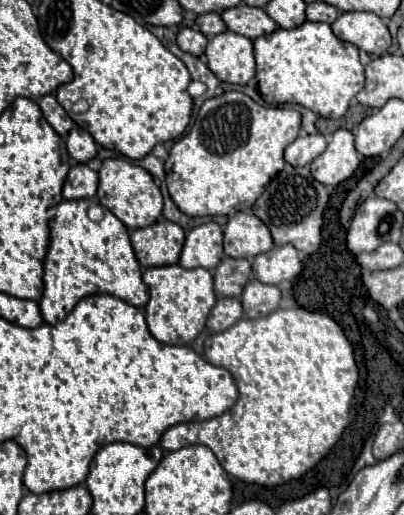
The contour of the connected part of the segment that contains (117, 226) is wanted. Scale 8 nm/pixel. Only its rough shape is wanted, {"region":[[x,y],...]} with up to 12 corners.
{"region":[[88,199],[48,211],[40,311],[50,325],[108,293],[148,303],[128,229]]}

